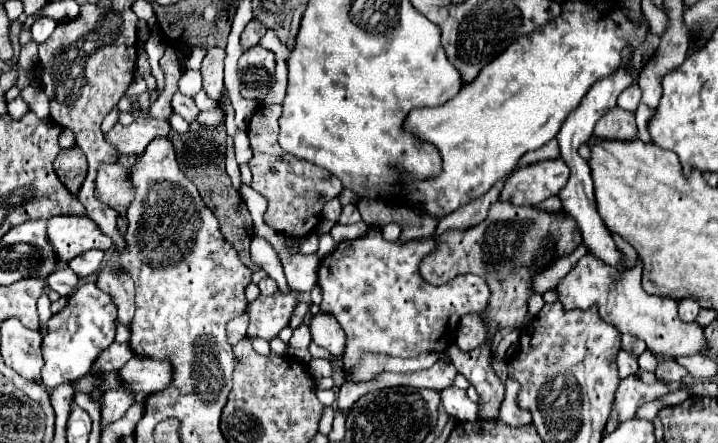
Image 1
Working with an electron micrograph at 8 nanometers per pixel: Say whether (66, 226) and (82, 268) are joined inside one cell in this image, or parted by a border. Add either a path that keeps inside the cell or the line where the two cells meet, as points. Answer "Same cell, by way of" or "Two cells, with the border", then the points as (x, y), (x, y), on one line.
Two cells, with the border (67, 265), (72, 259), (75, 259), (82, 253), (86, 253), (86, 251), (99, 249), (104, 252)

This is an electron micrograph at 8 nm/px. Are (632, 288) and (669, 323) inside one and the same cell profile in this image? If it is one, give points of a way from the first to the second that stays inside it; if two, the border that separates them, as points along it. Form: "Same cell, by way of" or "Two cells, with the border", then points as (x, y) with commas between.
Same cell, by way of (652, 311)

